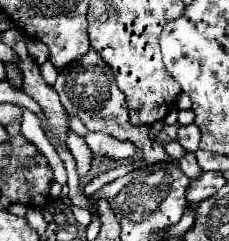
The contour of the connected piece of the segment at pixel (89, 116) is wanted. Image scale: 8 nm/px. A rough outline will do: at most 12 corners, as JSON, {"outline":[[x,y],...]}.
{"outline":[[94,50],[58,72],[54,90],[88,130],[132,140],[142,160],[101,173],[93,195],[136,168],[174,162],[146,126]]}

